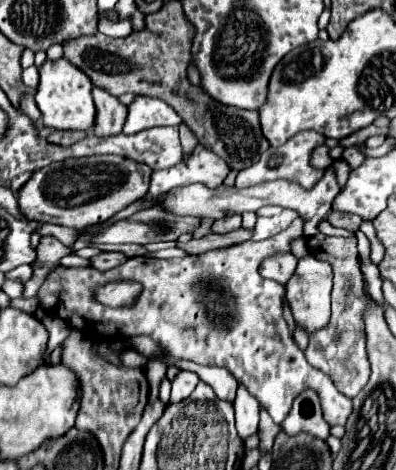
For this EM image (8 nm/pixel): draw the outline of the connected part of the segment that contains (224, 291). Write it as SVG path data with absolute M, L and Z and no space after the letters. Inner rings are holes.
M294 219L288 229L276 233L270 239L264 241L246 241L228 249L214 249L206 251L202 255L186 255L182 259L146 259L146 257L132 257L124 265L100 273L94 267L88 269L70 269L70 267L56 267L44 285L38 291L40 307L44 307L50 313L56 313L64 321L68 321L72 327L82 329L82 331L92 331L98 329L100 335L106 337L134 337L134 335L150 335L164 351L168 357L174 359L188 359L200 365L218 365L226 367L238 381L242 381L248 391L260 401L260 405L270 413L270 417L280 425L296 395L310 387L318 393L324 419L330 425L344 425L352 413L352 399L338 393L330 377L304 359L304 353L298 349L292 333L288 331L288 325L282 317L282 303L284 303L284 287L278 281L264 279L258 273L260 263L266 257L280 255L280 253L290 253L292 241L300 239L304 235L304 223L302 219ZM110 281L136 281L142 283L142 291L136 297L132 305L124 307L108 307L100 305L92 295L84 295L84 285L106 285Z

